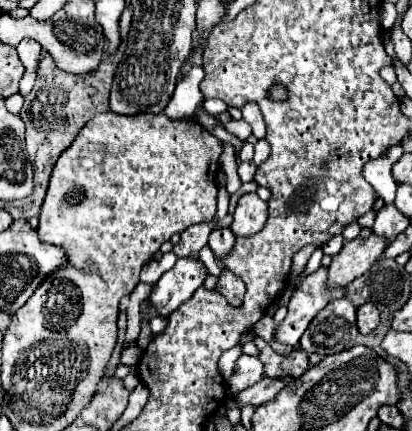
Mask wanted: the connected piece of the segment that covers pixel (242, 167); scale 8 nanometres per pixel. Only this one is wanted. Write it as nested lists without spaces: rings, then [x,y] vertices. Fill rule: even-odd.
[[[240,162],[238,164],[238,174],[240,174],[242,182],[254,180],[254,172],[256,172],[256,164],[254,162]]]

